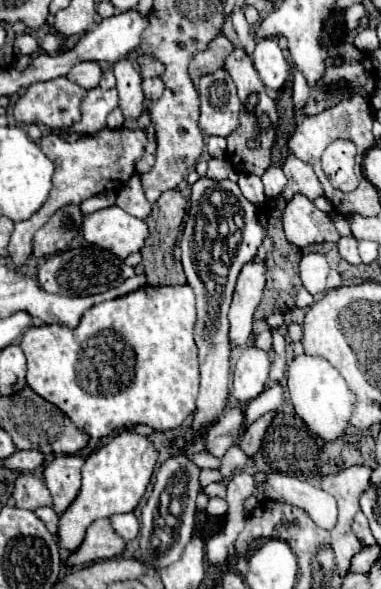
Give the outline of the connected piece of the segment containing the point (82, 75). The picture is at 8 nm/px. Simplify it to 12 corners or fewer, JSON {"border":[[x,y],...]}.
{"border":[[80,62],[66,74],[86,90],[98,86],[98,62]]}

